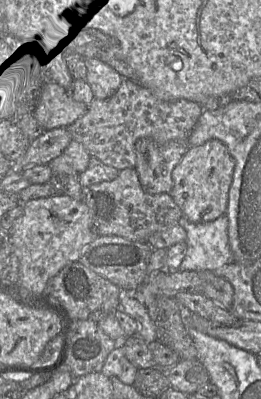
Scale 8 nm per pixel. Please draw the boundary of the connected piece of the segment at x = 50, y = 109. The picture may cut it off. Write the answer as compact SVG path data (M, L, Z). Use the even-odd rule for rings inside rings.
M46 83L33 116L45 131L49 131L60 127L67 128L81 118L88 107L82 102L75 101L69 91L60 85Z

